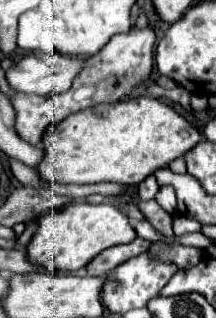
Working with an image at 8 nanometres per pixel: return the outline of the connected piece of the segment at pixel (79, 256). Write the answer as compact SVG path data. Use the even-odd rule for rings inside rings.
M75 202L39 218L37 232L27 246L27 254L31 262L41 264L51 272L59 272L59 270L73 272L85 266L89 260L93 260L99 252L111 246L129 244L135 238L137 234L131 220L113 204Z

